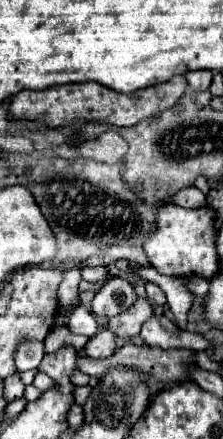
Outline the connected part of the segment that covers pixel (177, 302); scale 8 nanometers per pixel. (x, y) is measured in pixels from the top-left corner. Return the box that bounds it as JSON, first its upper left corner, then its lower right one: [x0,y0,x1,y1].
[130,266,192,330]

